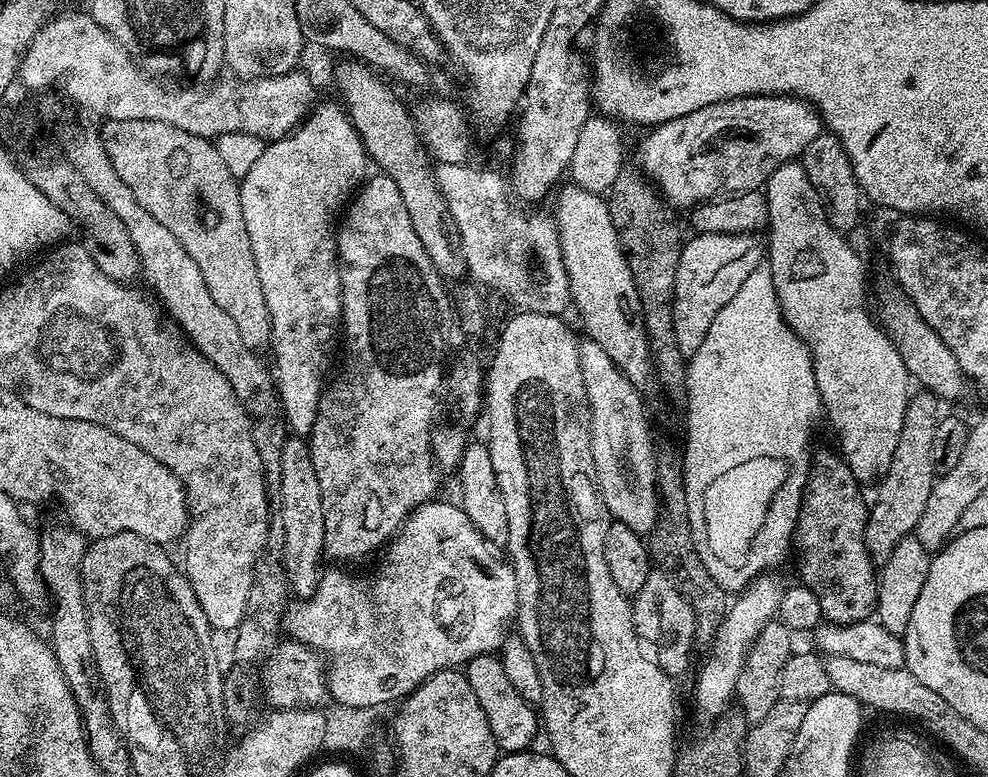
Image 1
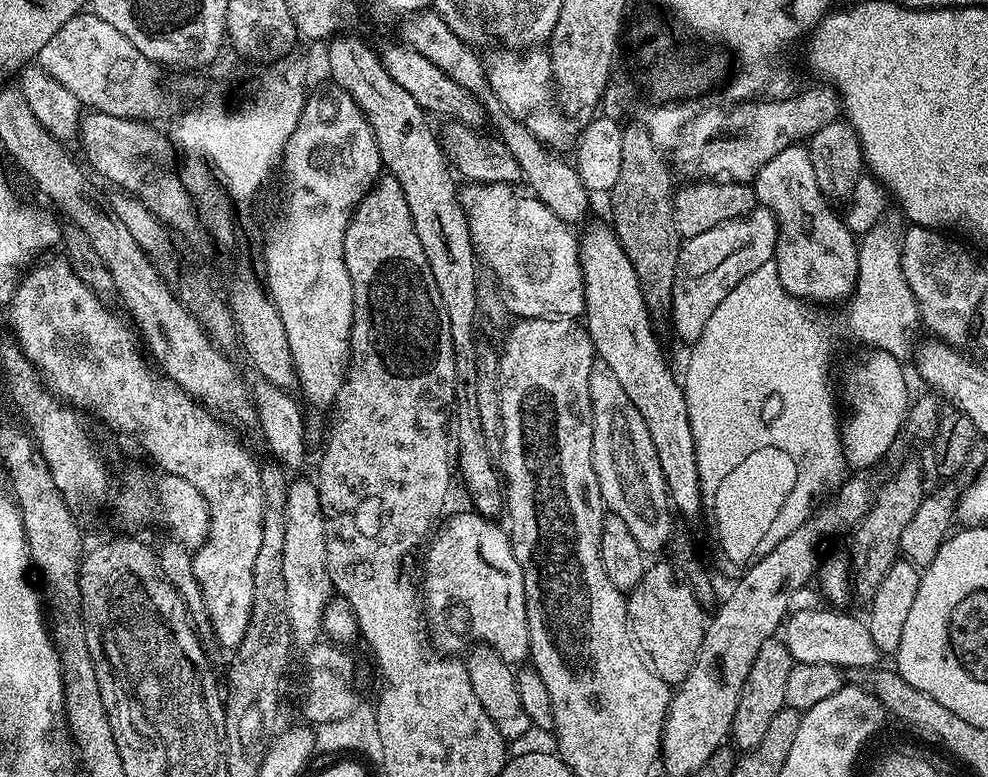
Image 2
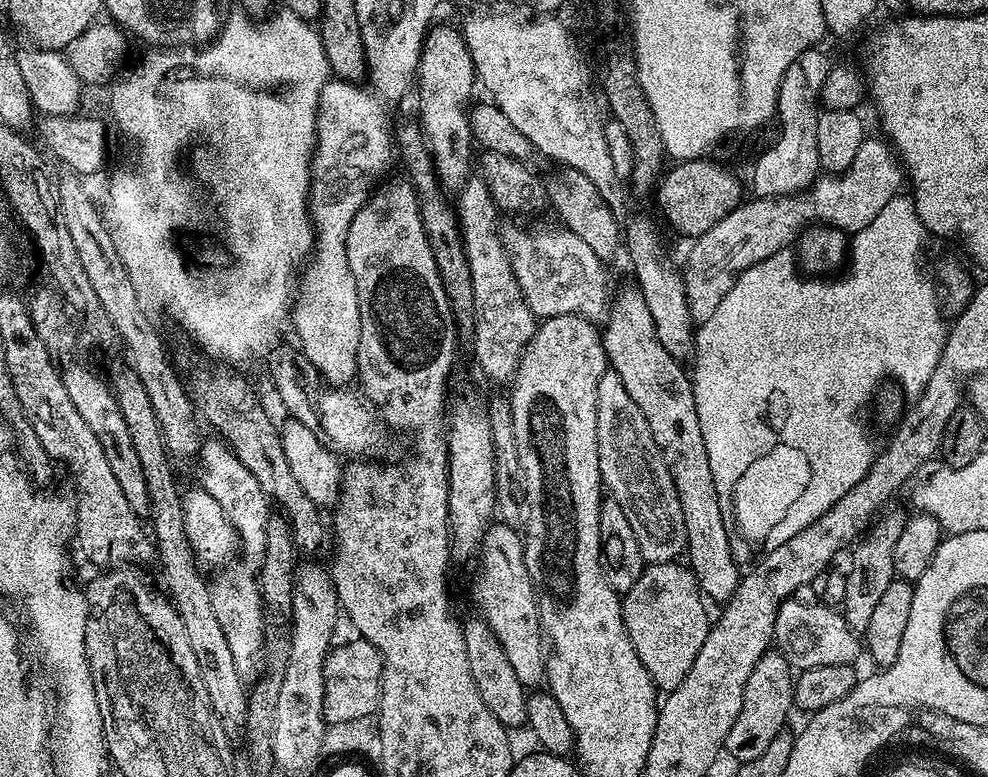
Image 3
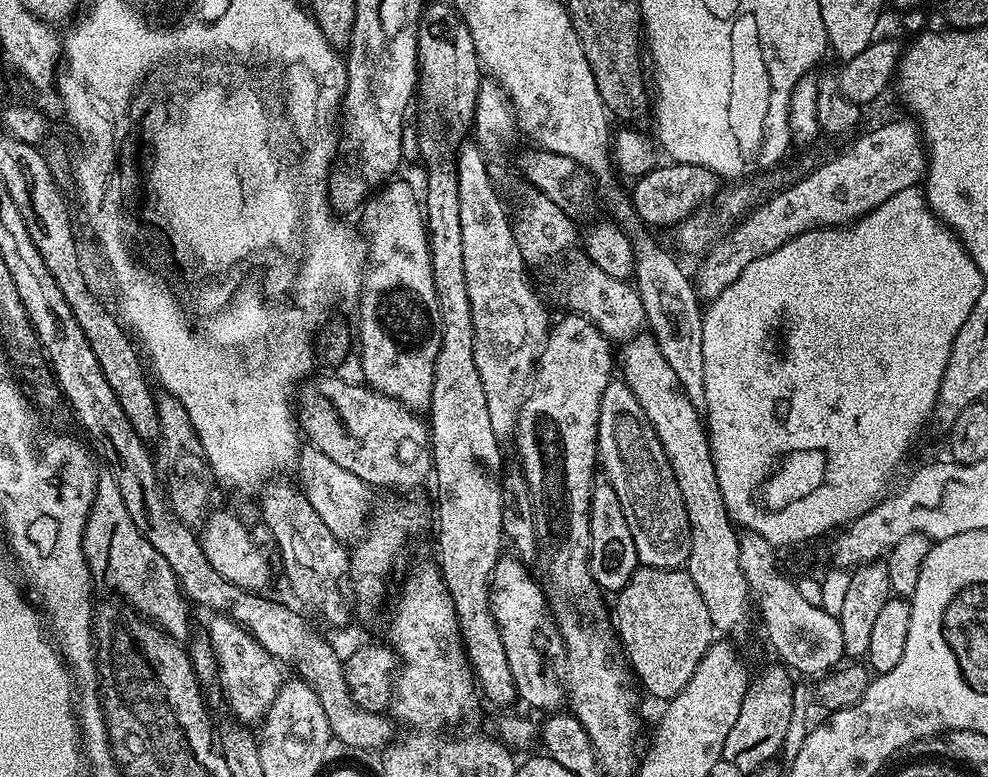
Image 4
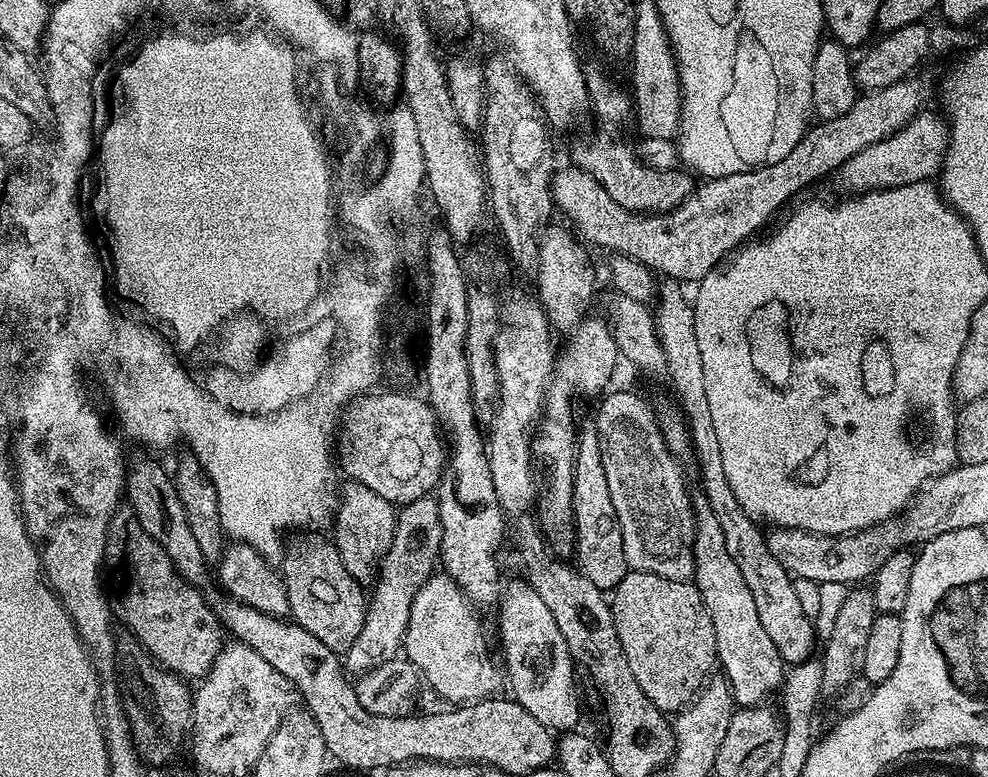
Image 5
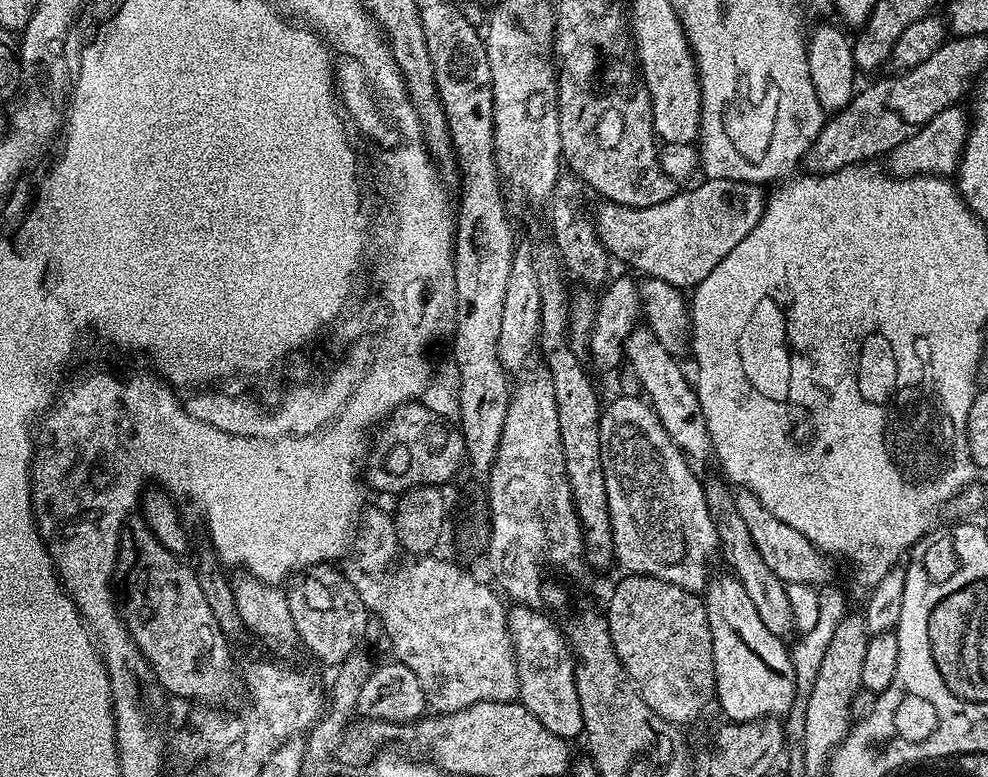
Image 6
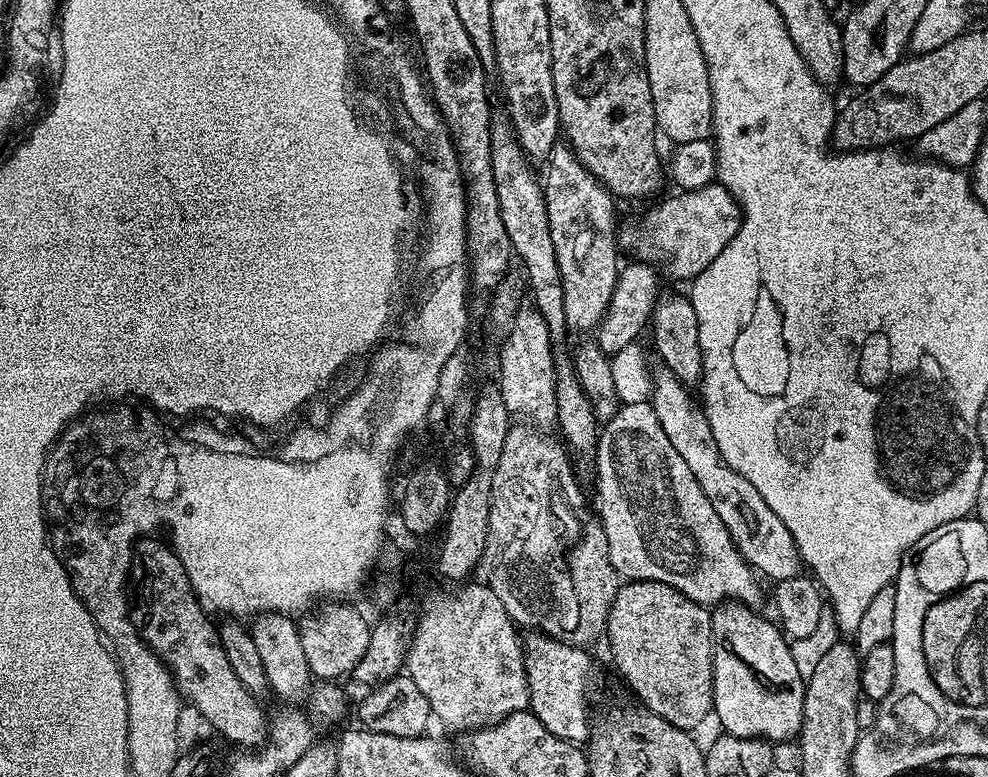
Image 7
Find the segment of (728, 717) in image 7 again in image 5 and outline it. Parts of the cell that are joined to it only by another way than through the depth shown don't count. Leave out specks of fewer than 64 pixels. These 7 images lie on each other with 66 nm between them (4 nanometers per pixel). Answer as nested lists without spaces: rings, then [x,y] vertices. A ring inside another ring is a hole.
[[[700,490],[693,491],[691,497],[692,512],[696,515],[692,574],[696,588],[702,594],[706,614],[710,614],[710,622],[714,622],[719,671],[724,671],[721,672],[723,679],[728,681],[737,705],[763,705],[767,696],[776,692],[785,680],[784,659],[778,654],[774,642],[770,642],[762,622],[758,622],[754,594],[750,594],[750,586],[746,586],[742,579],[742,570],[738,570],[734,558],[727,553],[726,538],[722,535],[722,526],[718,526],[718,518],[714,518],[710,502]]]

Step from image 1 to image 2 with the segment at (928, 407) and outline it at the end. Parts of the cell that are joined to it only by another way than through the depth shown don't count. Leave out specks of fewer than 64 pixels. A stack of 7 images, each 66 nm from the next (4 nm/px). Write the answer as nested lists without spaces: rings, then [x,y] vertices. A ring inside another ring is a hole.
[[[904,464],[892,478],[884,485],[879,487],[878,493],[872,501],[872,506],[864,521],[859,528],[851,533],[852,540],[852,556],[850,555],[850,567],[852,569],[852,586],[857,597],[861,596],[864,602],[871,602],[874,594],[878,590],[878,586],[882,586],[882,578],[886,578],[890,566],[894,566],[894,562],[900,556],[900,543],[902,542],[902,534],[906,530],[906,525],[914,519],[914,514],[918,510],[918,506],[922,506],[926,489],[924,489],[924,472],[916,464]]]

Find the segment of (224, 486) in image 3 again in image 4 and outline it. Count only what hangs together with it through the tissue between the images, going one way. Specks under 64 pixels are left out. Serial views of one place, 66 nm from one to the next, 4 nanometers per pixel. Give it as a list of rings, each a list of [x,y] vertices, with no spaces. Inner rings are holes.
[[[226,616],[212,618],[206,629],[211,637],[219,664],[219,681],[226,692],[228,704],[239,723],[261,721],[272,704],[284,681],[279,663],[247,632]]]

